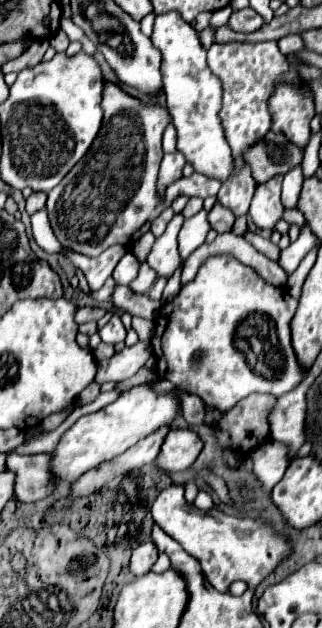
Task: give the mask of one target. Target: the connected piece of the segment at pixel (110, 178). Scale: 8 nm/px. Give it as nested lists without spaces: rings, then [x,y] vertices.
[[[104,82],[102,110],[104,120],[96,140],[66,178],[48,192],[46,202],[48,218],[58,242],[92,258],[112,244],[132,244],[140,236],[140,228],[168,208],[178,194],[208,198],[216,192],[214,178],[194,172],[190,178],[168,184],[164,196],[158,196],[158,166],[164,156],[162,134],[172,122],[166,108],[130,96],[114,82]]]

